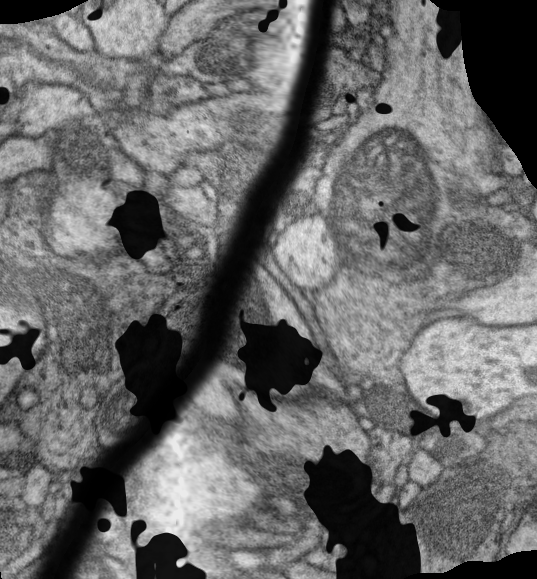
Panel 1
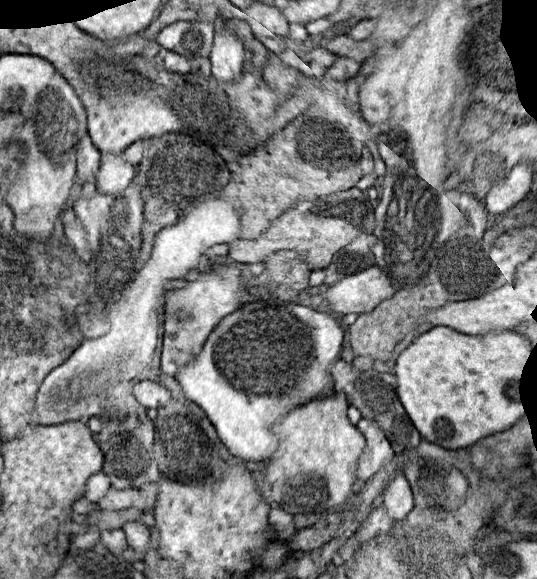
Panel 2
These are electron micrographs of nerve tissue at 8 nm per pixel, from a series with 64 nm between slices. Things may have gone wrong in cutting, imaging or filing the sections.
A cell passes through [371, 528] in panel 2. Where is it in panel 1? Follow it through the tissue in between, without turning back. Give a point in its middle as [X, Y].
[410, 490]

